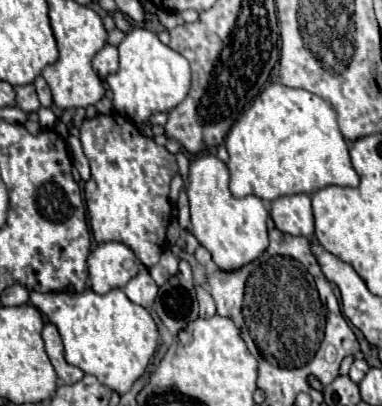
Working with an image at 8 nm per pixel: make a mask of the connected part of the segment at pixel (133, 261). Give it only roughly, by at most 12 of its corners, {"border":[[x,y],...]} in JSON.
{"border":[[124,243],[88,255],[94,293],[122,289],[140,263]]}

